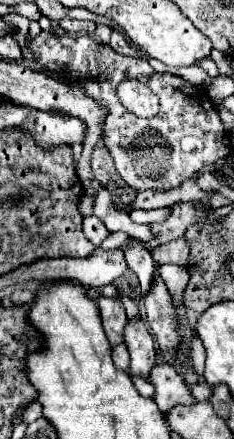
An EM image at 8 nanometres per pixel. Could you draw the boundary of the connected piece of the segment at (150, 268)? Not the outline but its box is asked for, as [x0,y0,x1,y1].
[125,238,155,294]

